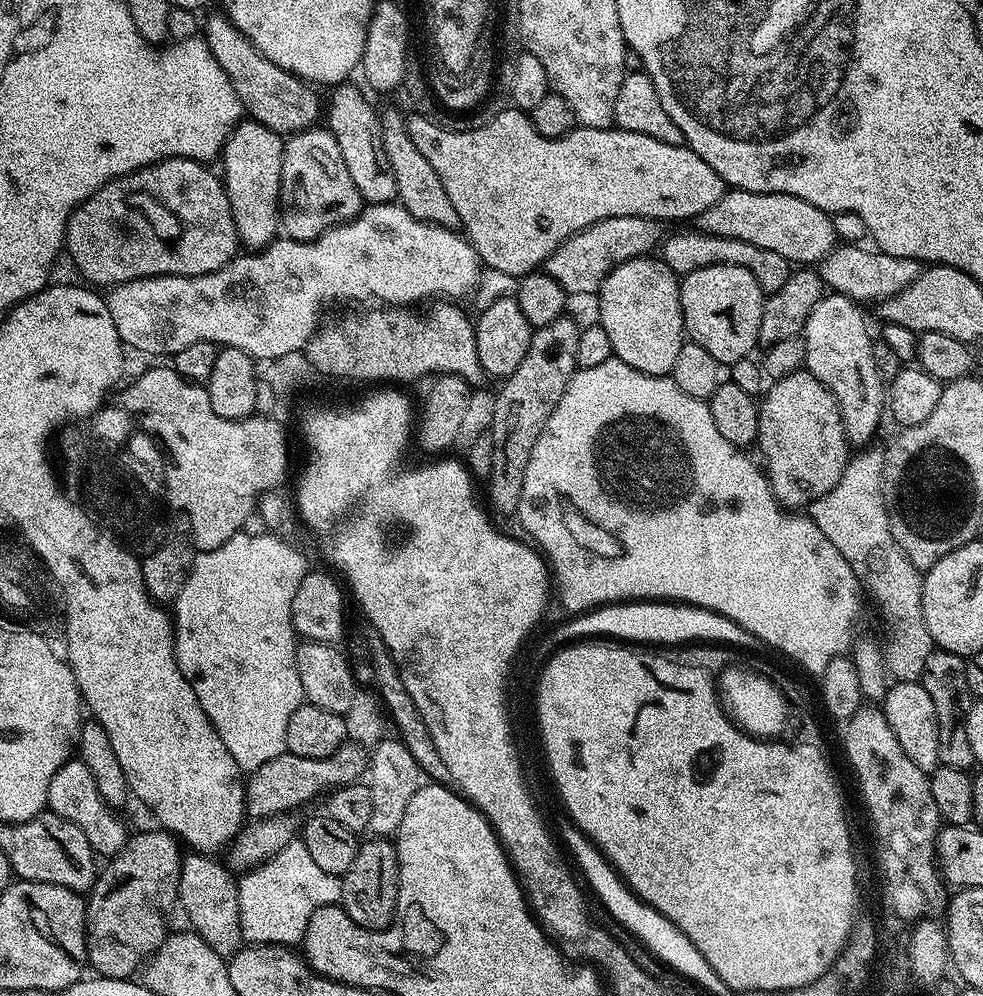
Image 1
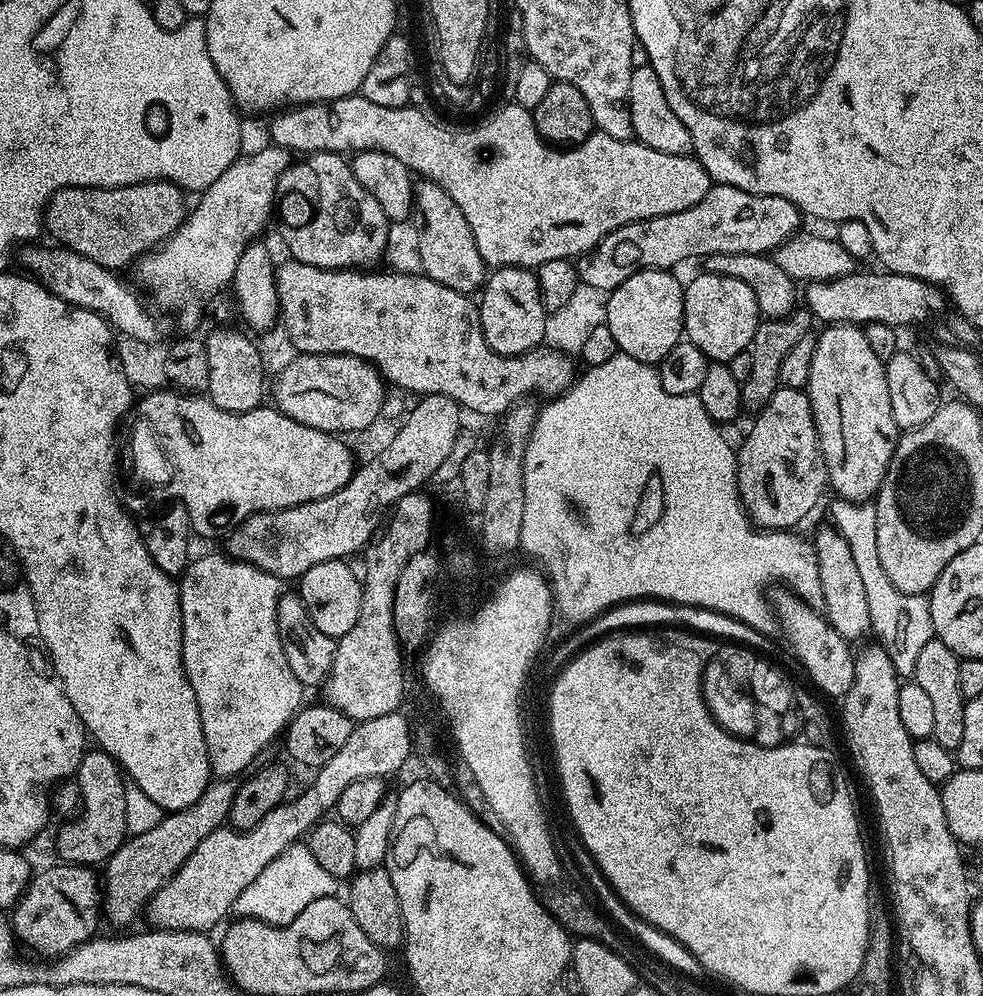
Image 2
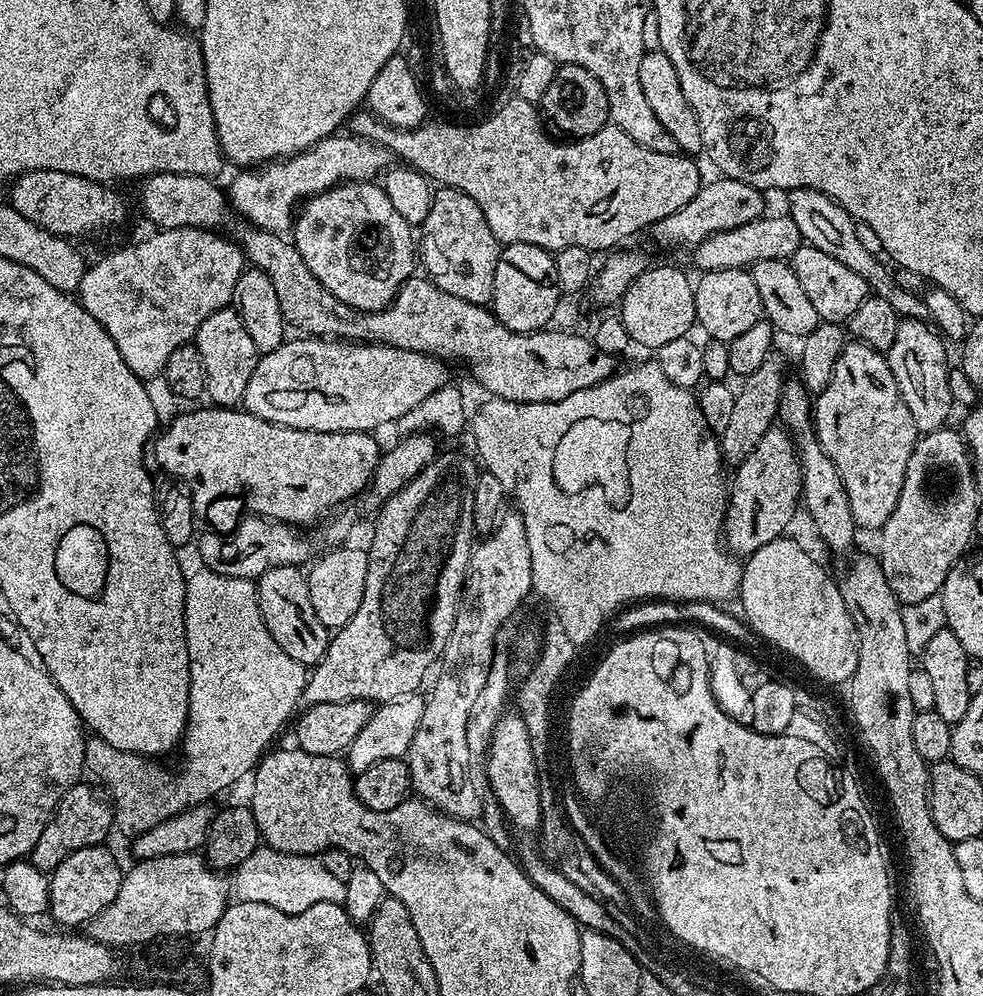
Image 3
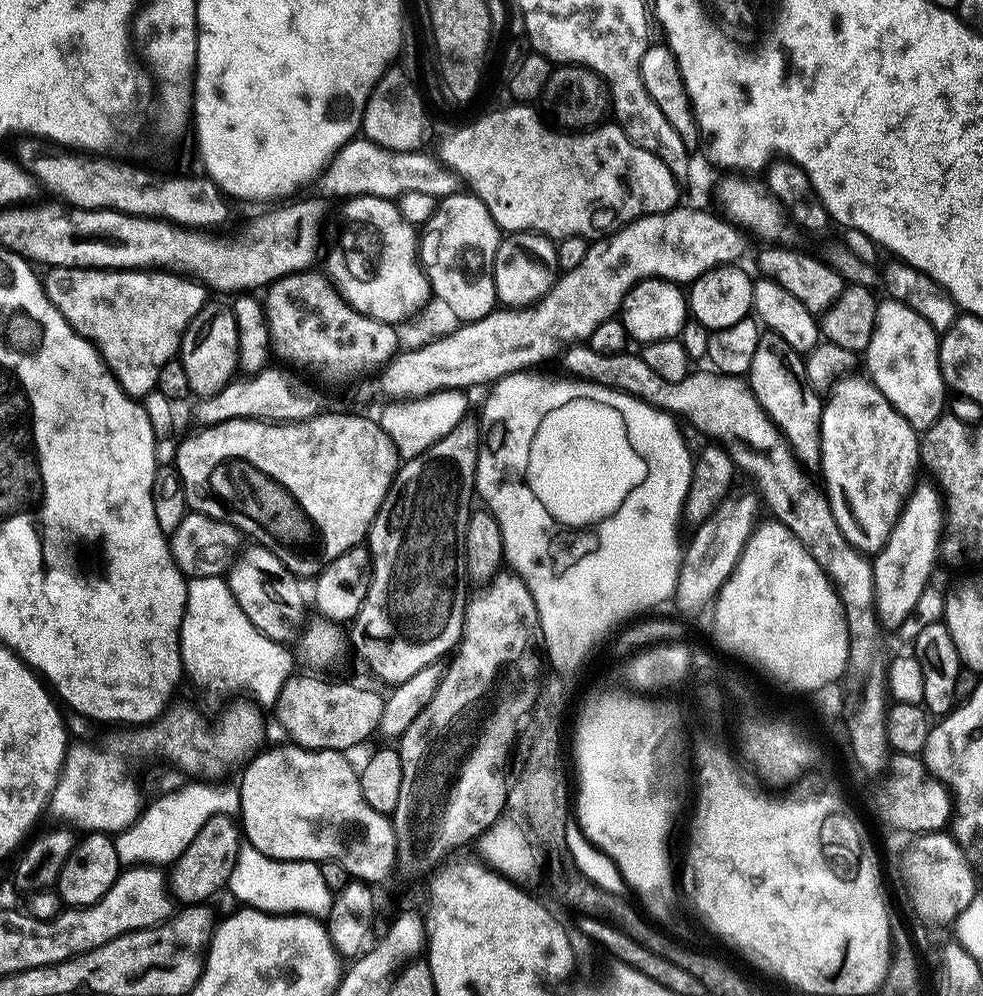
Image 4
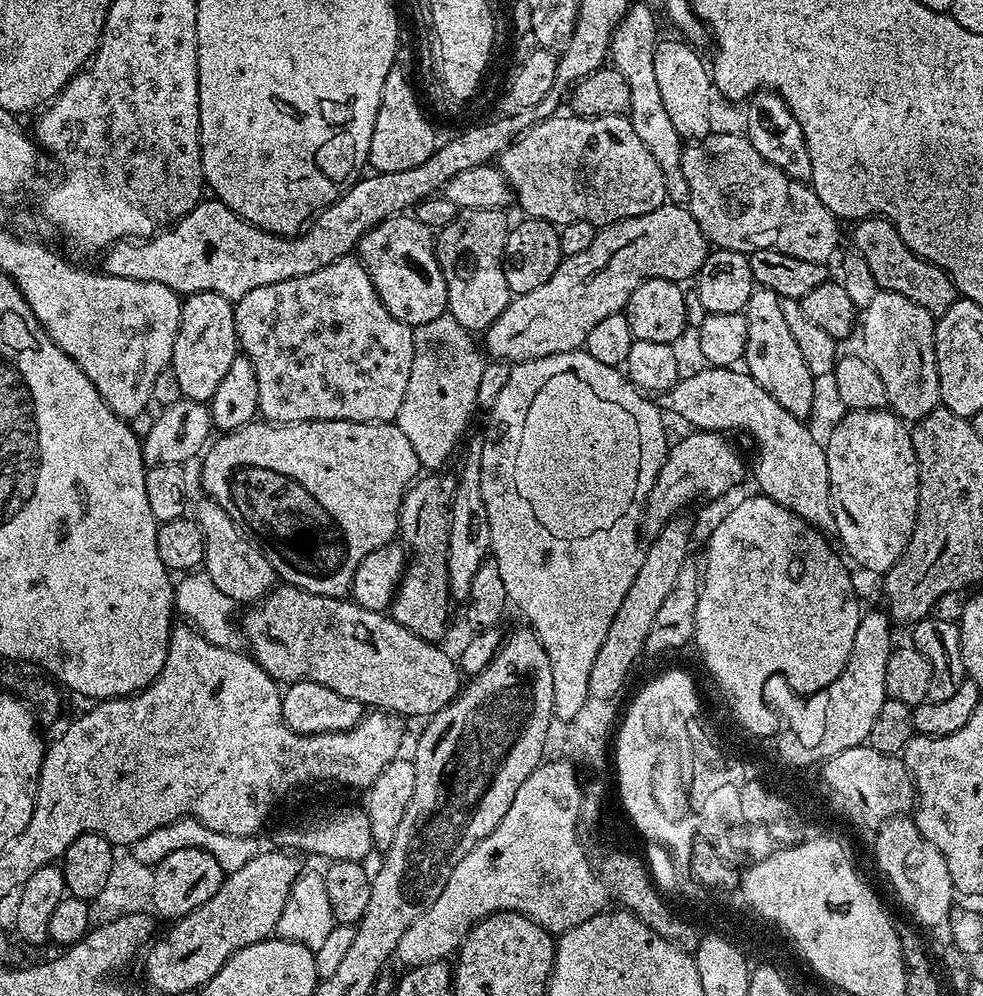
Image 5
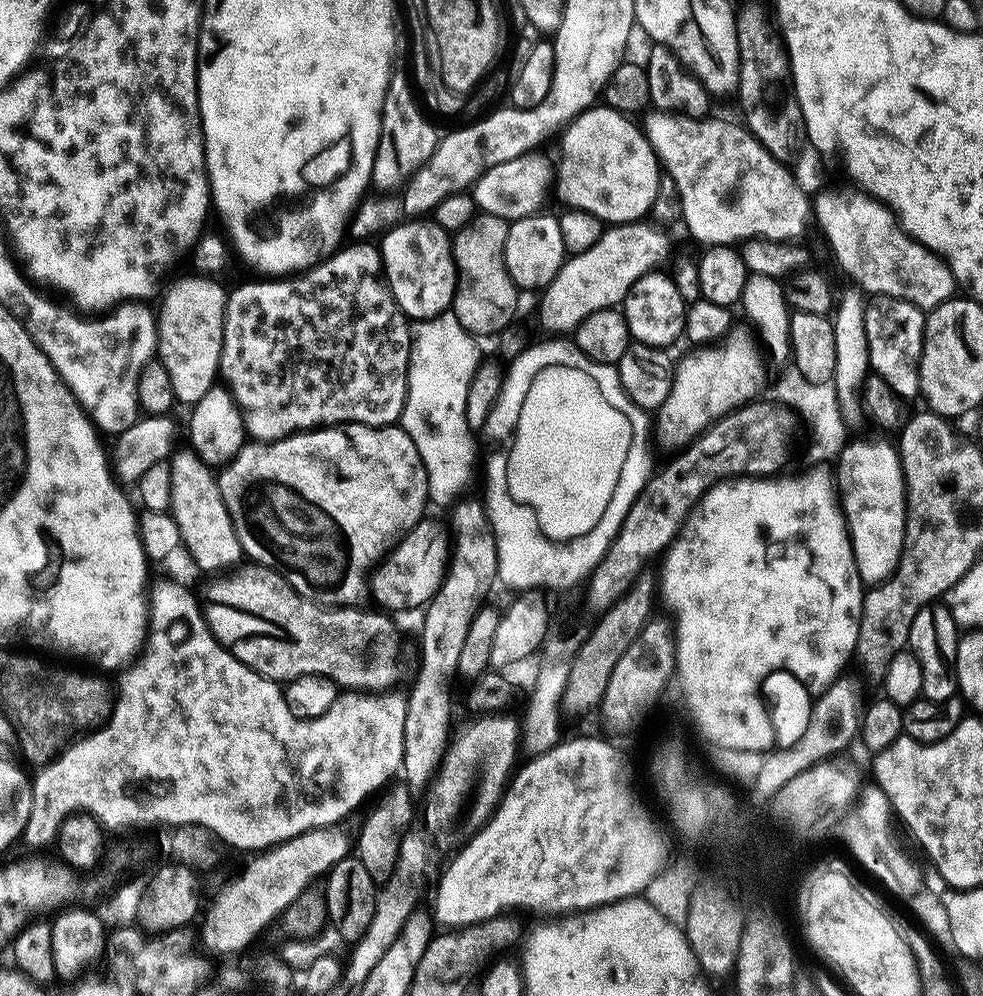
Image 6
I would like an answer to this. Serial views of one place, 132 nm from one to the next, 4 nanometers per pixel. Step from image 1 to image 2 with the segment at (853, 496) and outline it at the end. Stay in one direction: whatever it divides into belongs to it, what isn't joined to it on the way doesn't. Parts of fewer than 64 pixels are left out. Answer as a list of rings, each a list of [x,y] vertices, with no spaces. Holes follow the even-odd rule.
[[[833,499],[831,527],[850,546],[850,555],[854,557],[858,574],[866,589],[866,602],[870,605],[871,633],[880,647],[886,650],[897,676],[914,677],[914,662],[918,662],[918,654],[926,642],[934,638],[928,596],[902,594],[890,578],[886,578],[886,570],[882,570],[882,562],[878,558],[878,522],[876,521],[876,505],[872,502]]]

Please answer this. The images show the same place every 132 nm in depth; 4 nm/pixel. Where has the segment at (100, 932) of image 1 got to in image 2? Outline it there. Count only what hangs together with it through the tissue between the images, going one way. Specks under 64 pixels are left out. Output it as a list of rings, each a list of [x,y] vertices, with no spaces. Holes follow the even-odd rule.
[[[213,779],[194,806],[161,815],[154,830],[129,836],[122,847],[106,861],[102,868],[102,912],[107,919],[109,916],[120,927],[117,929],[131,929],[131,924],[139,916],[141,919],[145,915],[154,894],[158,894],[160,887],[179,870],[186,858],[194,854],[198,845],[209,834],[214,834],[214,830],[229,823],[228,815],[236,797],[237,787],[235,779]]]

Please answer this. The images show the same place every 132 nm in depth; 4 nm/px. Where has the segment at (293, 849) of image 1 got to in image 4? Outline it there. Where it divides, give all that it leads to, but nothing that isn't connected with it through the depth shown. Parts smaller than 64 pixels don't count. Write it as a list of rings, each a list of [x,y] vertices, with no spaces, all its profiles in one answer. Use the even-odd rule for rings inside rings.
[[[241,843],[236,854],[234,870],[230,874],[226,885],[227,891],[232,891],[241,901],[241,905],[255,908],[257,912],[266,912],[278,916],[313,916],[315,918],[326,918],[332,908],[334,893],[326,886],[326,881],[322,876],[320,864],[315,860],[294,860],[277,858],[274,856],[264,856],[258,850],[254,850],[252,845]]]

